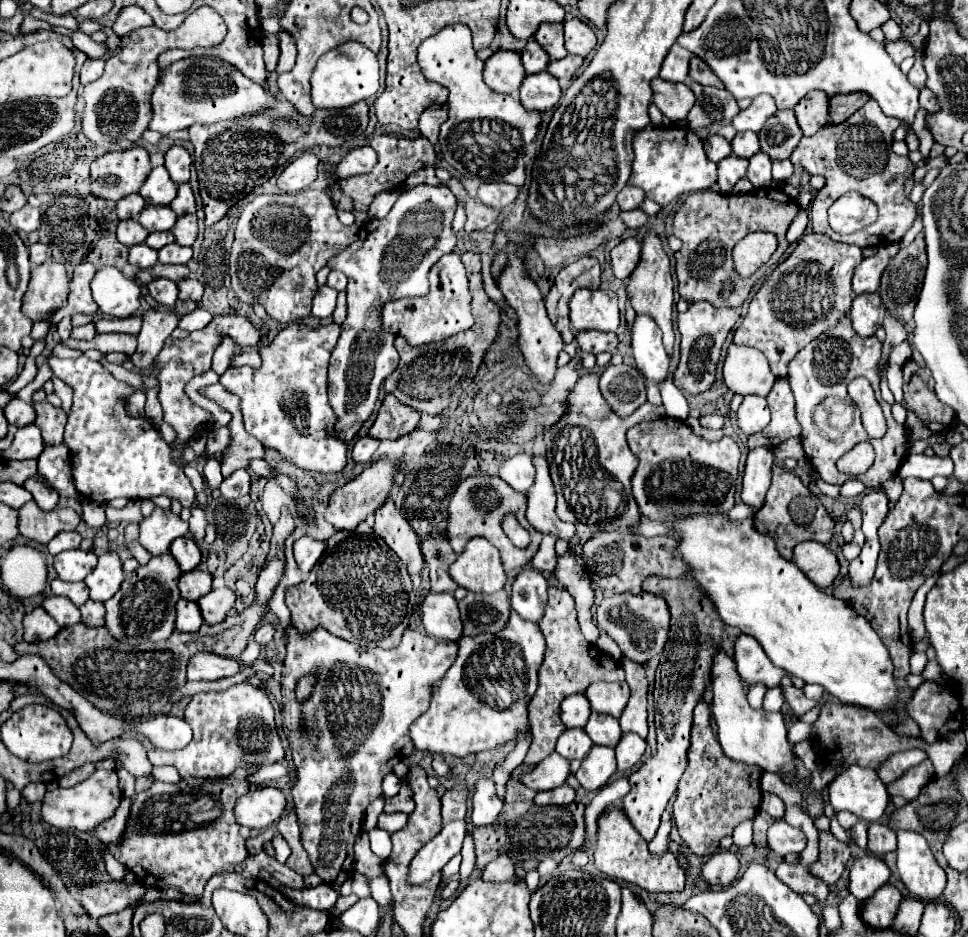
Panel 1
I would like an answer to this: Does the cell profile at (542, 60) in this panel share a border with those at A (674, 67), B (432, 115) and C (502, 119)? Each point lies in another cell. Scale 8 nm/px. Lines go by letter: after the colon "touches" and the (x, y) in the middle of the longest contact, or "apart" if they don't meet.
A: apart
B: apart
C: apart

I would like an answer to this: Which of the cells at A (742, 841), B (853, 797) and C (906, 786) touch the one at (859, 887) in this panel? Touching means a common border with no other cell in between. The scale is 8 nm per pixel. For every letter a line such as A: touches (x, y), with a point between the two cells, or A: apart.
A: apart
B: apart
C: apart

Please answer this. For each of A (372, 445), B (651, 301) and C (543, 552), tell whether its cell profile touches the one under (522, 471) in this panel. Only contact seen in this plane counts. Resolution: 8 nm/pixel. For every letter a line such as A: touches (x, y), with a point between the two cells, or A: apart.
A: apart
B: apart
C: apart

